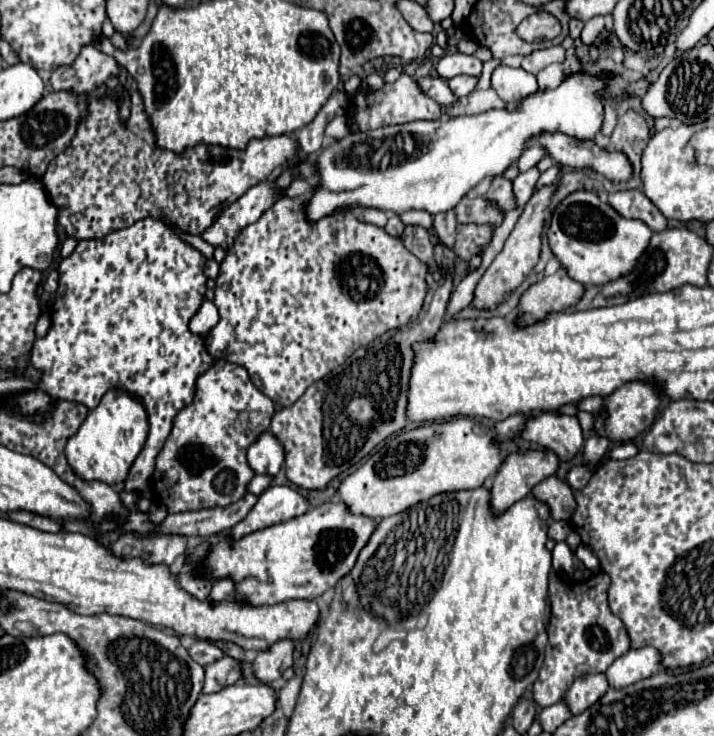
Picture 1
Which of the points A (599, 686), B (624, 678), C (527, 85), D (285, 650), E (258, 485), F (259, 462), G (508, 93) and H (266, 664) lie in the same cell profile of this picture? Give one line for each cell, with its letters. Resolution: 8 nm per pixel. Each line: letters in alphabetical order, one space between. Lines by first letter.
A
B
C G
D H
E
F

